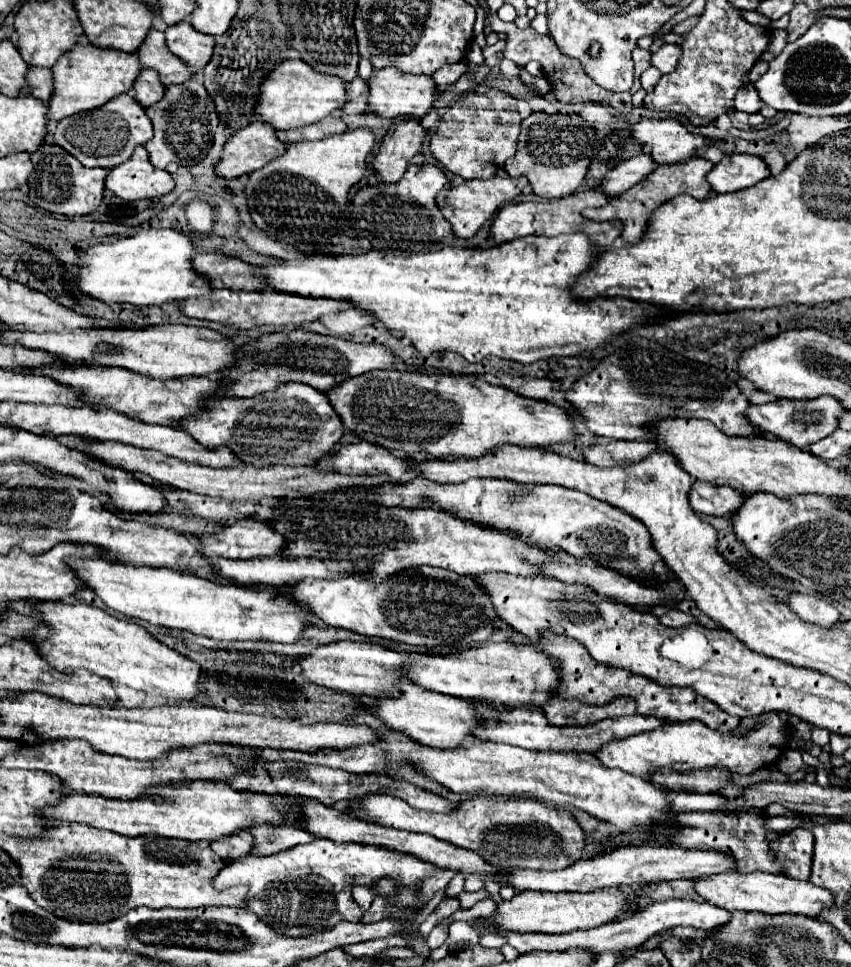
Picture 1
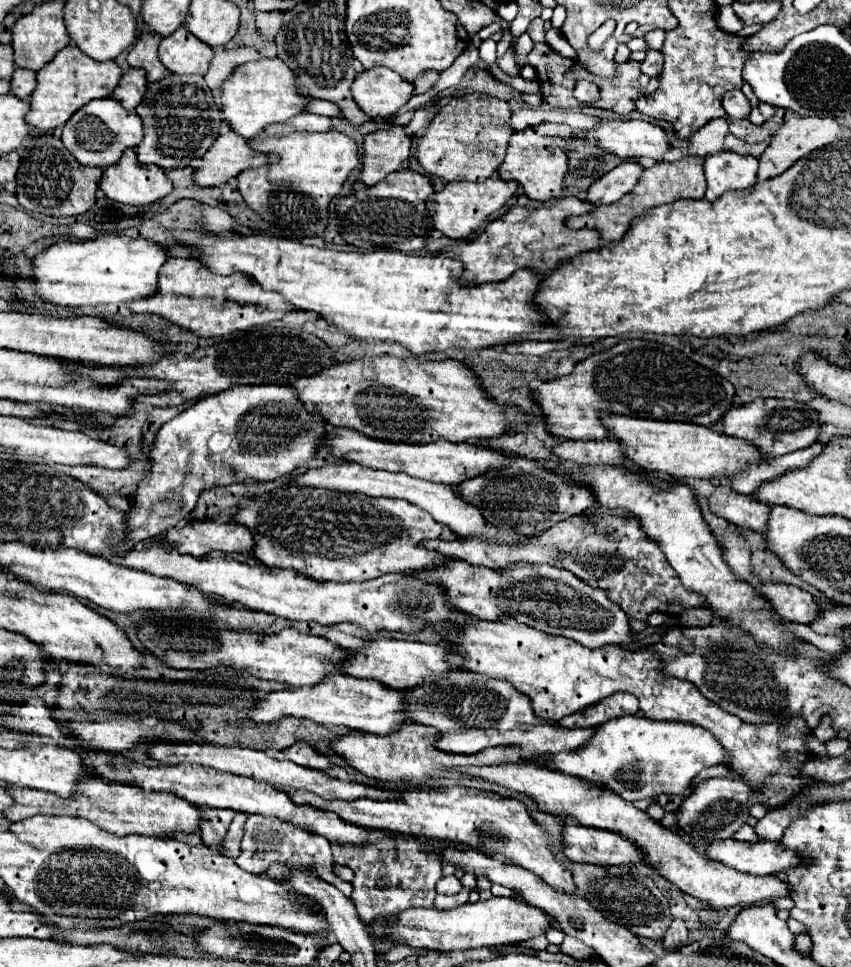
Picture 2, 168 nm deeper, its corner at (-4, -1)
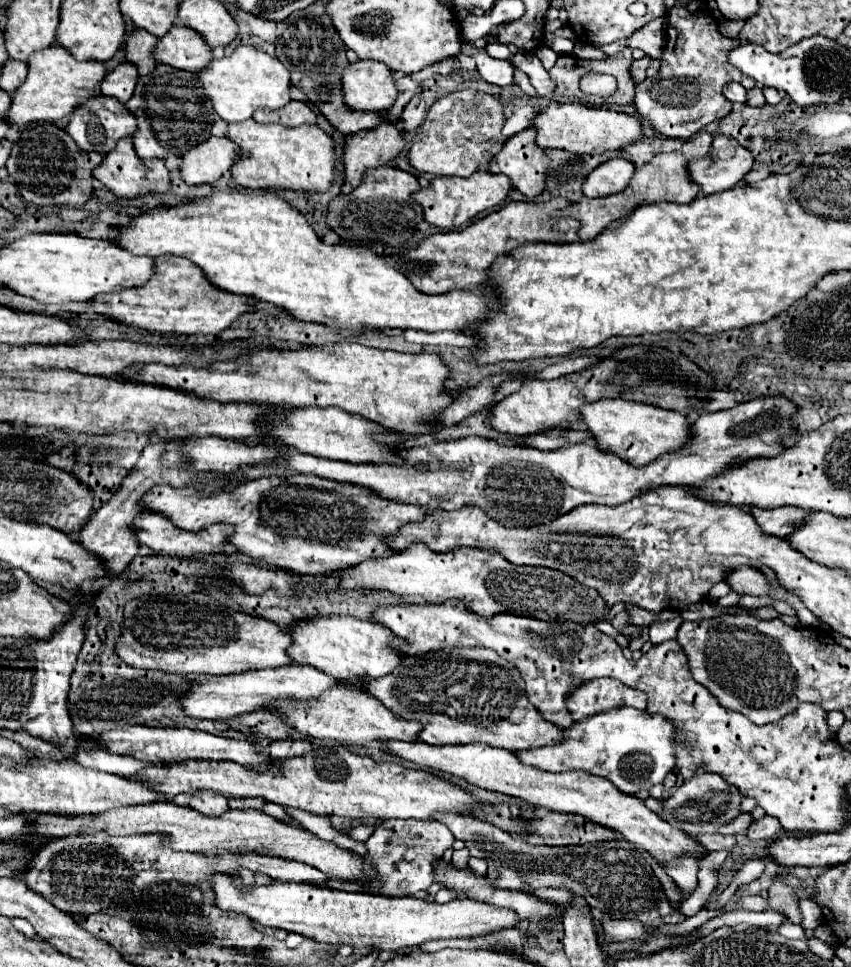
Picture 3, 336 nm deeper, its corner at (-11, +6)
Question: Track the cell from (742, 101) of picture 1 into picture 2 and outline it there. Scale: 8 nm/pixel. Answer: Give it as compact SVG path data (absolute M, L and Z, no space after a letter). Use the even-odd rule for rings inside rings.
M730 91L724 95L722 105L730 117L748 117L750 115L750 101L742 91Z

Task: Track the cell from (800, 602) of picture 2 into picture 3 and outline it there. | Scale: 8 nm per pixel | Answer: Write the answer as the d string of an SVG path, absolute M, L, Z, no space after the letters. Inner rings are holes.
M749 566L731 570L729 574L725 574L723 582L727 582L729 588L735 590L737 594L751 594L751 596L767 596L769 594L765 576L759 570L749 568Z

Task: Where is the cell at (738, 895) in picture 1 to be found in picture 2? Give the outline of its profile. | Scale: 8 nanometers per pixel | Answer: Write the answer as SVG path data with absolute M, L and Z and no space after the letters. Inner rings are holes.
M498 765L498 767L472 767L472 769L458 769L462 773L470 773L476 777L482 777L486 781L498 783L502 787L508 787L512 791L520 791L540 803L540 807L548 813L556 813L562 817L576 817L580 825L586 827L600 827L600 829L612 829L640 845L648 857L648 865L652 865L662 877L672 881L676 887L680 887L684 893L700 899L702 903L714 907L714 909L732 909L732 907L748 907L760 901L776 901L780 897L790 895L790 885L780 879L778 875L750 875L750 873L738 873L732 867L726 867L718 861L712 861L698 853L688 841L672 833L670 829L662 827L660 823L652 821L644 811L636 809L634 805L622 801L612 791L596 789L596 785L586 783L584 779L570 777L566 773L554 773L546 771L534 765Z

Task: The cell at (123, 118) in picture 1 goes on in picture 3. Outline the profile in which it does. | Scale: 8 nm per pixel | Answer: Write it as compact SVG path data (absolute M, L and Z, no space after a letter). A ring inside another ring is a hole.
M95 96L95 98L89 98L85 104L81 104L69 124L67 124L67 132L69 136L77 142L77 146L85 152L99 152L101 156L105 156L109 150L113 150L115 142L121 140L121 138L129 138L133 132L135 132L135 126L137 126L137 118L117 100L117 98L111 98L111 96Z

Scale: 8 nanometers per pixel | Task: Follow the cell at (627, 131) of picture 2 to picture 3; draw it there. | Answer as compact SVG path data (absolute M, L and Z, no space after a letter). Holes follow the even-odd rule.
M551 102L549 106L537 112L537 116L531 122L531 128L537 130L535 142L541 148L545 150L561 148L573 154L603 154L607 150L621 150L643 134L639 118L607 108L585 106L581 102L567 102L567 104Z

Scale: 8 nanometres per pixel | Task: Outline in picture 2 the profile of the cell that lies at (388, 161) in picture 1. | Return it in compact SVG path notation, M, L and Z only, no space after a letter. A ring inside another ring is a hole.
M400 125L368 133L364 139L364 167L360 179L370 187L402 169L410 157L410 147L412 139Z

